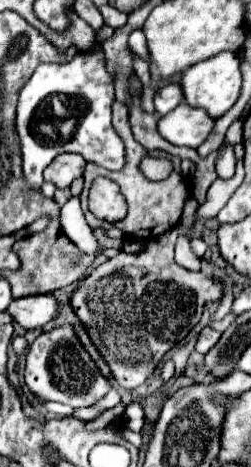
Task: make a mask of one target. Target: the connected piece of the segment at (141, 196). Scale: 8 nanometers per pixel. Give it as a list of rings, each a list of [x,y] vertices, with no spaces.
[[[119,101],[113,103],[113,129],[117,131],[117,135],[123,139],[125,143],[125,167],[119,169],[119,171],[109,171],[109,169],[101,169],[93,163],[87,163],[85,167],[85,187],[83,187],[83,193],[81,193],[81,207],[83,207],[83,213],[85,213],[85,219],[89,223],[89,227],[101,227],[105,225],[105,221],[97,219],[93,213],[89,213],[87,209],[87,193],[89,193],[89,187],[93,183],[95,177],[103,175],[103,177],[109,177],[113,179],[117,185],[123,185],[123,195],[127,197],[127,205],[129,205],[129,211],[127,211],[127,217],[123,221],[117,223],[117,227],[125,233],[125,235],[131,235],[131,237],[143,237],[143,239],[153,239],[153,237],[159,237],[163,233],[167,233],[169,229],[173,229],[179,219],[181,219],[181,211],[183,211],[183,205],[185,201],[191,197],[191,187],[189,183],[185,181],[185,177],[181,175],[181,159],[179,157],[173,157],[173,155],[167,155],[167,153],[161,153],[161,151],[155,151],[155,155],[163,155],[163,157],[169,157],[173,161],[173,173],[165,179],[165,181],[159,181],[159,183],[149,183],[149,179],[141,179],[141,171],[139,171],[139,161],[141,161],[141,145],[137,141],[133,141],[133,135],[131,135],[131,129],[129,129],[129,113],[127,113],[127,107],[121,105]]]

